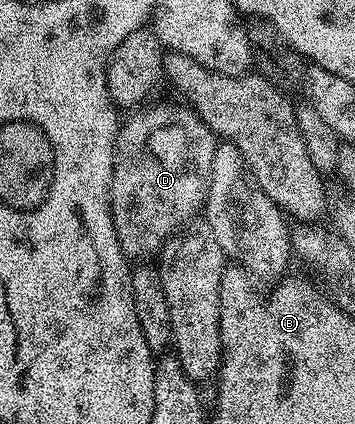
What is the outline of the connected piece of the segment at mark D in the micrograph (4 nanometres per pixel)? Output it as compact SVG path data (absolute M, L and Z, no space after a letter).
M178 102L179 104L151 104L148 103L146 106L140 107L138 110L132 111L130 113L131 116L127 121L122 121L121 127L118 129L116 138L115 138L115 165L113 166L113 174L111 175L111 217L113 218L113 226L117 230L117 234L119 235L119 245L121 246L121 250L123 251L124 256L128 258L134 258L134 256L143 256L139 258L147 258L150 252L158 253L160 249L162 249L163 245L167 243L168 240L172 239L186 225L188 222L186 220L191 220L195 216L195 211L202 209L204 207L205 201L207 199L207 184L211 180L211 171L213 170L213 154L215 153L215 145L217 143L217 137L214 132L211 131L211 127L203 121L200 116L195 113L194 108L188 106L186 103Z

